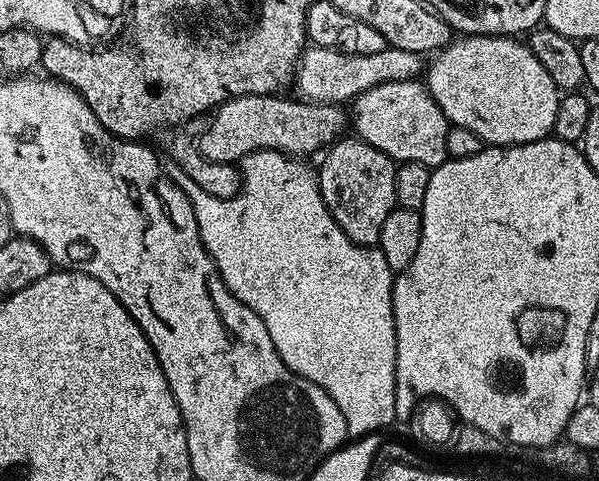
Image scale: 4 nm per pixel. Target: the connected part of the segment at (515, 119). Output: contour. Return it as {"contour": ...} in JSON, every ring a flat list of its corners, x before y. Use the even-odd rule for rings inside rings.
{"contour":[[465,35,449,43,433,59,436,60,433,63,429,62,426,67,426,86,434,97,438,109,442,109,442,113,447,117,451,126,471,129,473,133,478,133,478,137,483,139,485,144,494,147,515,147,522,143,533,143,539,139,547,139,552,135,554,117,558,114,558,105,560,104,562,92,559,87,554,85,554,77,550,77,550,73,546,73,542,61,538,61,538,57,534,57,534,53,528,48,527,42,507,35]]}

